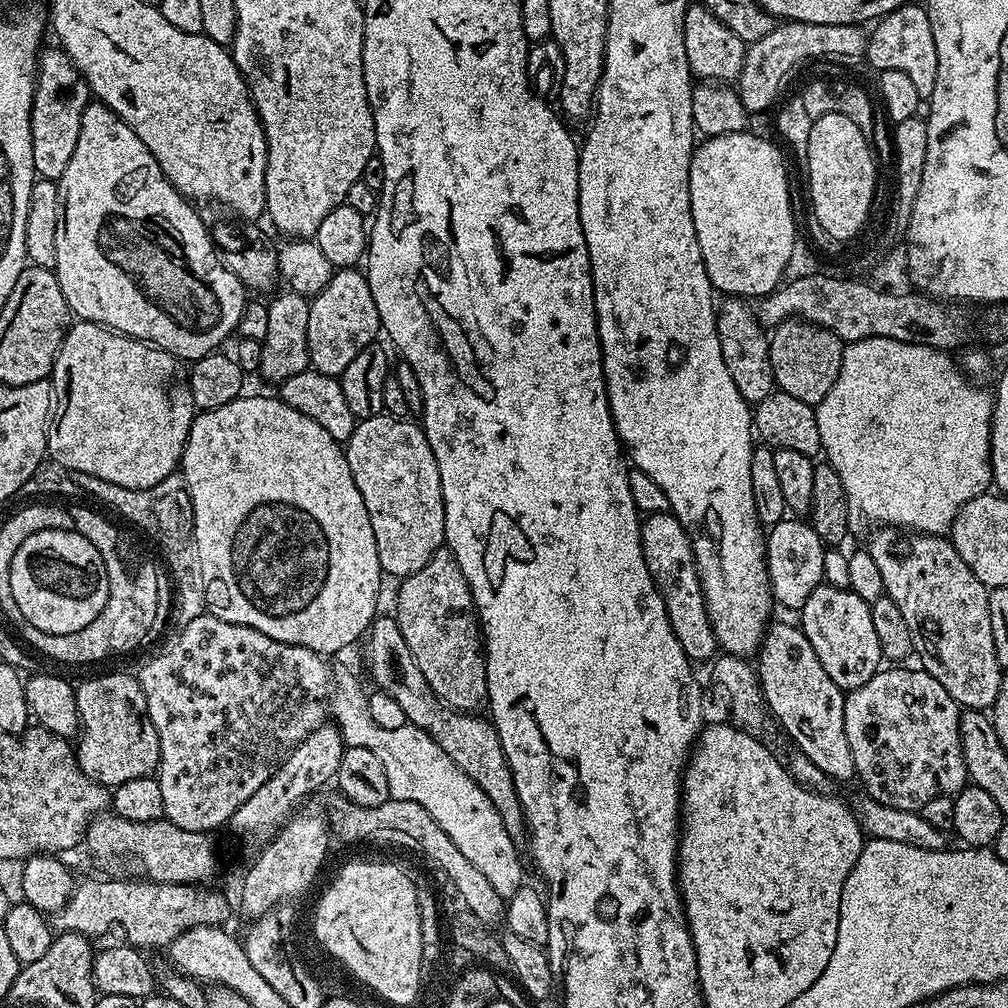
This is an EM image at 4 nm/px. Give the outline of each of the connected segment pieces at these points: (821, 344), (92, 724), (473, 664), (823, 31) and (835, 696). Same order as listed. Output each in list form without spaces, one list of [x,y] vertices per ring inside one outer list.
[[[783,320],[771,329],[768,341],[768,361],[776,379],[779,391],[791,394],[813,406],[830,394],[830,386],[838,382],[838,370],[842,366],[845,341],[839,340],[833,332],[810,324],[806,320]]]
[[[108,672],[105,676],[92,676],[81,684],[77,683],[75,689],[80,727],[74,751],[80,769],[91,780],[97,780],[109,790],[117,788],[122,782],[130,782],[130,778],[153,775],[157,766],[160,765],[160,747],[156,728],[148,717],[146,698],[142,694],[139,679],[135,675],[127,676],[124,672]]]
[[[446,546],[439,548],[430,562],[422,566],[422,570],[403,577],[399,584],[394,615],[398,630],[402,630],[402,638],[406,638],[406,646],[410,646],[410,654],[414,654],[414,662],[418,662],[418,670],[422,670],[422,678],[426,678],[430,690],[434,690],[443,704],[458,712],[475,713],[479,709],[476,707],[483,705],[488,698],[482,629],[476,615],[476,604],[472,600],[472,591],[454,554]]]
[[[797,20],[777,23],[766,38],[758,38],[758,42],[747,45],[738,77],[742,106],[746,106],[749,114],[766,111],[779,98],[792,71],[807,60],[841,60],[844,64],[856,64],[865,59],[867,51],[868,32],[859,24],[815,24]]]
[[[769,623],[768,631],[764,633],[758,649],[758,671],[767,711],[776,715],[777,722],[784,727],[785,734],[796,743],[798,751],[806,754],[806,758],[810,758],[810,762],[814,762],[814,766],[818,766],[818,770],[822,770],[822,774],[826,774],[829,781],[853,779],[856,776],[856,767],[854,757],[850,755],[850,742],[846,742],[844,721],[846,694],[838,686],[834,686],[830,674],[822,670],[822,662],[818,662],[818,654],[814,654],[814,646],[810,646],[810,638],[806,638],[801,628],[795,623],[776,623]]]

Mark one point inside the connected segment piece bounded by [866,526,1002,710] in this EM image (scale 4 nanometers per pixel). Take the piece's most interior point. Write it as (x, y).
(947, 609)

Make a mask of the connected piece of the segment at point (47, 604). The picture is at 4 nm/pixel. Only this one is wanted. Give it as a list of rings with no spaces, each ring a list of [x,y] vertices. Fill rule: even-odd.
[[[72,528],[27,533],[12,559],[10,588],[30,626],[59,636],[90,626],[108,601],[108,575],[102,554],[98,554],[94,542]]]

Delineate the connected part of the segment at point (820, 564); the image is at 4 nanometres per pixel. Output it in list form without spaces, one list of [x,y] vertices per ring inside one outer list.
[[[785,518],[775,521],[767,529],[764,537],[766,546],[766,566],[772,587],[772,599],[784,608],[799,610],[814,594],[814,590],[825,583],[824,554],[826,547],[818,534],[804,518]]]

